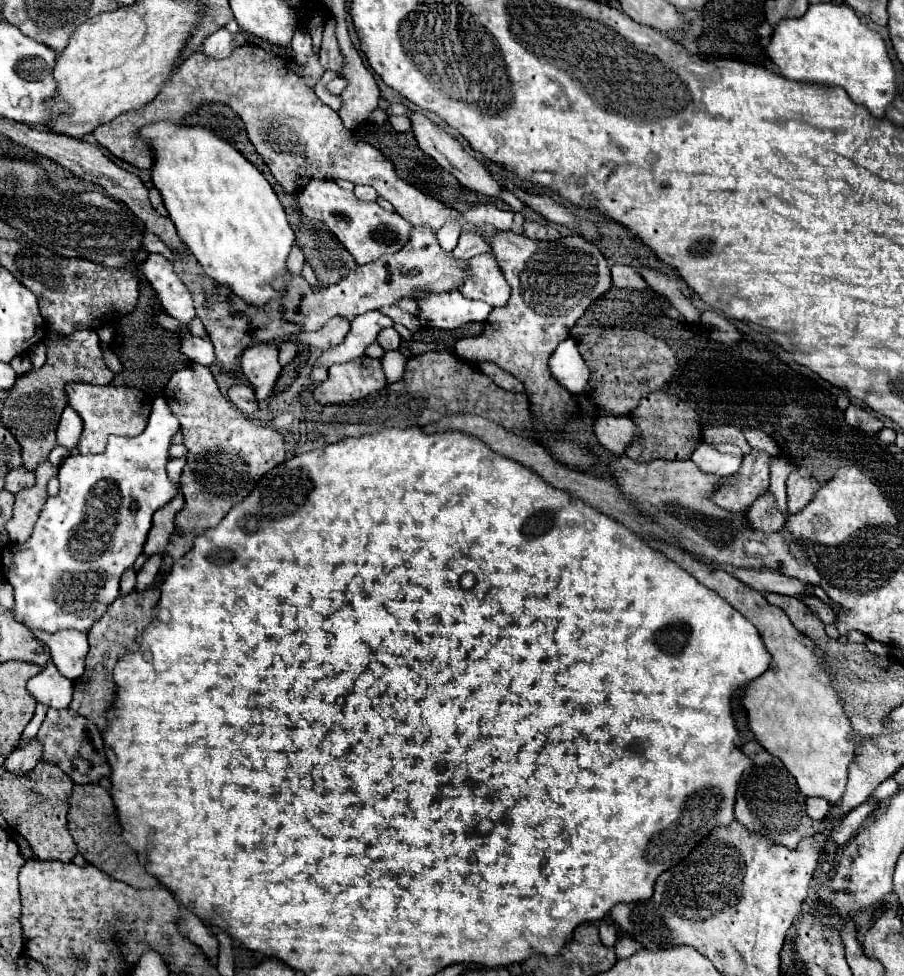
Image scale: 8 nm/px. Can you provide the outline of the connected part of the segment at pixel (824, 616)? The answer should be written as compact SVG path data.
M804 595L802 597L802 601L810 607L810 611L822 621L822 623L834 623L834 619L836 619L836 613L832 611L832 607L830 605L826 605L824 601L820 601L818 597L814 597L814 595Z

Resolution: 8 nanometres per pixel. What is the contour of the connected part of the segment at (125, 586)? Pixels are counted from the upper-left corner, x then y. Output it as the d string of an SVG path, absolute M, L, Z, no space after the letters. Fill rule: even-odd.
M130 567L124 575L122 575L122 583L120 583L120 591L126 595L136 587L136 569Z

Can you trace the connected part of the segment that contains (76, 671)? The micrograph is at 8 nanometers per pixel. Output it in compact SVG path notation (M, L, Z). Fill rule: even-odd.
M32 631L34 637L44 641L50 649L52 663L56 669L68 677L78 679L84 673L84 657L88 653L88 635L80 631L60 631L54 635L48 635L46 631Z

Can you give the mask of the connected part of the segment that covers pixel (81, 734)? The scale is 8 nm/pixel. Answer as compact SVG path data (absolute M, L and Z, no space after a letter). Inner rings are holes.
M70 707L48 709L46 719L38 731L38 739L44 745L42 759L48 763L56 763L66 775L72 777L74 783L98 783L102 777L110 775L110 765L106 763L100 731L88 719L84 719L82 715L76 715L76 711L72 711Z

